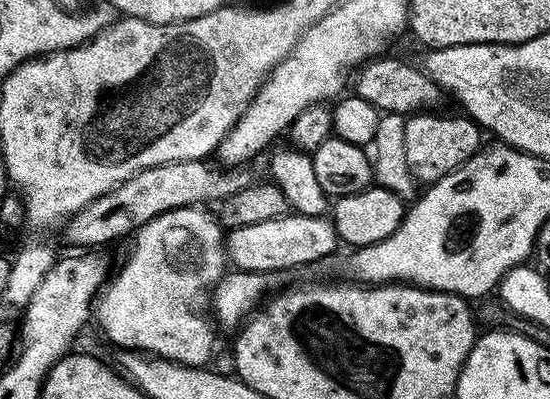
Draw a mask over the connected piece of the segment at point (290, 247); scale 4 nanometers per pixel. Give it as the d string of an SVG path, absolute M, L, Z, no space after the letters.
M288 212L277 220L264 220L262 224L245 224L245 228L230 231L225 238L229 262L235 270L248 270L254 274L274 275L274 270L295 270L310 262L319 262L340 245L335 223L330 217L314 218Z

